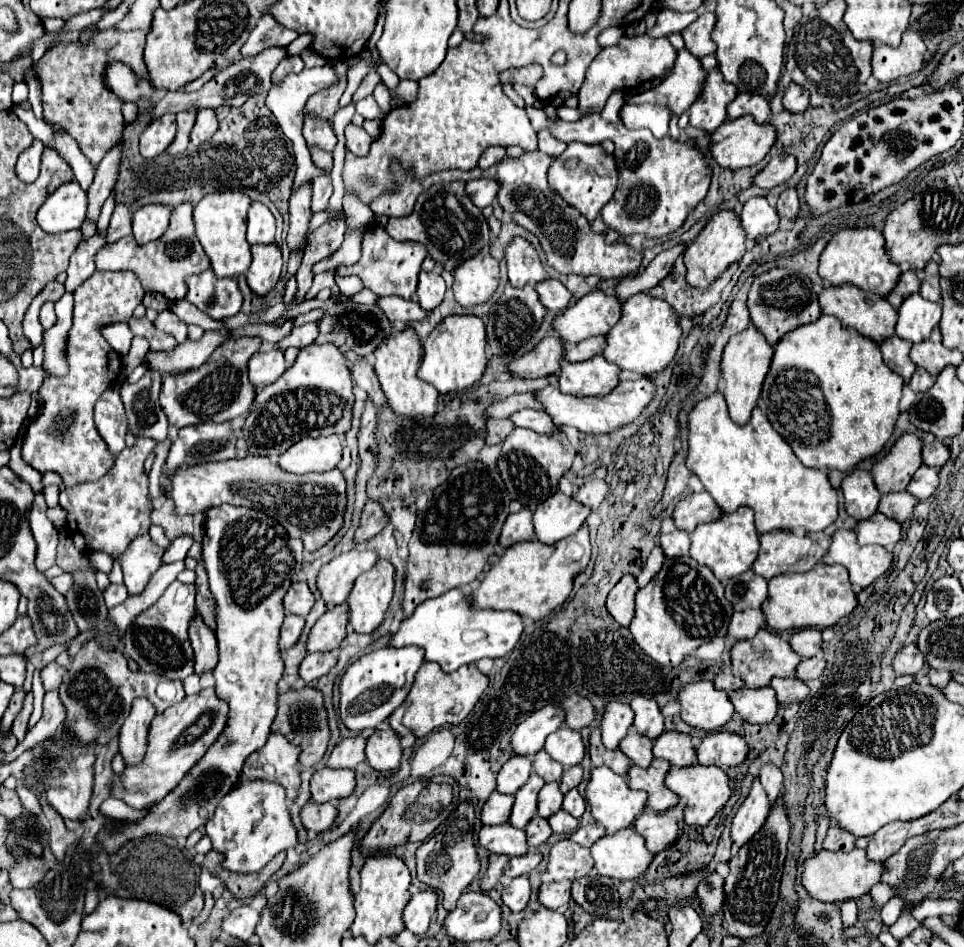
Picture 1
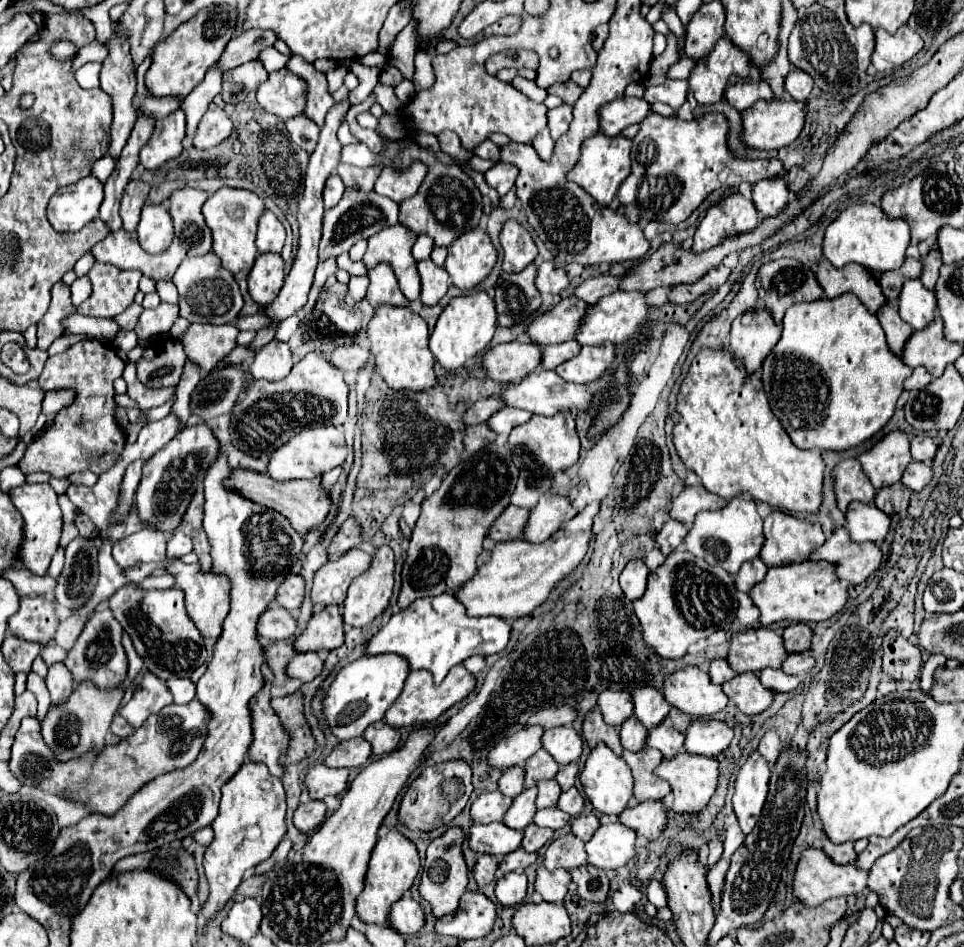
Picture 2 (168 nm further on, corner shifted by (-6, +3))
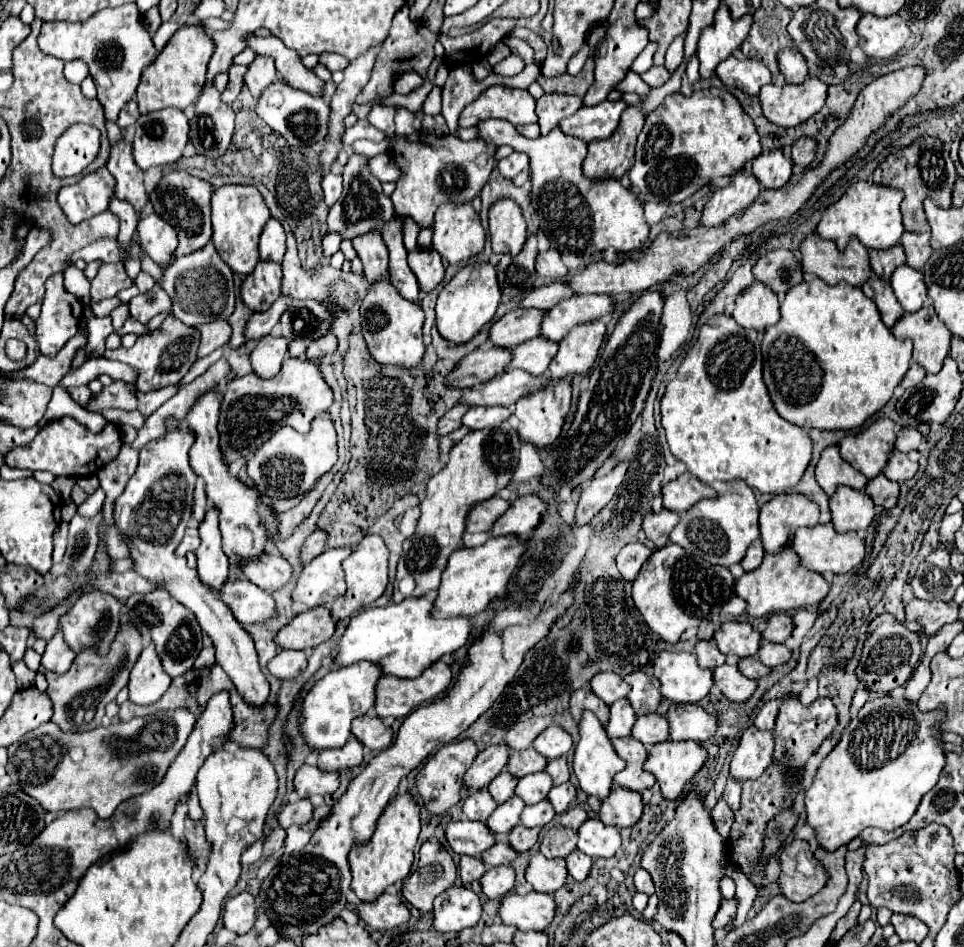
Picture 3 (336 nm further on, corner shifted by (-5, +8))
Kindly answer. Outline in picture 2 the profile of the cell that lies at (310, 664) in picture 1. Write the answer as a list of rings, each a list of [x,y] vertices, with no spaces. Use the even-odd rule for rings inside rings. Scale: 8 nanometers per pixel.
[[[297,653],[287,663],[287,677],[299,679],[299,681],[313,681],[323,669],[323,661],[317,657],[317,653]]]

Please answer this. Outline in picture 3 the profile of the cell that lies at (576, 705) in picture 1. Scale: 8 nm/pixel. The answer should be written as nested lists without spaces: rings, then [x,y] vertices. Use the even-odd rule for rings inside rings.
[[[540,716],[540,718],[530,718],[522,724],[516,724],[514,728],[510,728],[510,732],[506,734],[506,742],[510,746],[510,750],[524,750],[530,748],[534,738],[552,724],[554,720],[550,716]]]

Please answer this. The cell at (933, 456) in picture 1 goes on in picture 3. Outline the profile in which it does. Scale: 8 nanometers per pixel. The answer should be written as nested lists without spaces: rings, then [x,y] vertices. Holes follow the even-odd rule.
[[[902,428],[898,432],[898,440],[896,440],[896,448],[900,452],[912,452],[912,450],[918,450],[922,442],[922,434],[916,430],[916,428]]]

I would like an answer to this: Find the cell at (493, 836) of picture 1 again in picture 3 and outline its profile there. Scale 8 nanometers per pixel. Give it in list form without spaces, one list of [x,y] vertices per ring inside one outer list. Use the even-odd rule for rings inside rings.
[[[458,820],[448,824],[446,840],[456,854],[480,856],[480,852],[486,852],[488,848],[494,846],[496,838],[494,832],[484,822]]]

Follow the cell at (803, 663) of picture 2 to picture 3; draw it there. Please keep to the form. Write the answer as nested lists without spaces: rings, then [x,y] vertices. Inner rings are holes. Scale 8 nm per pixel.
[[[762,642],[762,648],[758,650],[758,658],[762,660],[762,664],[766,666],[780,666],[786,664],[792,658],[792,652],[784,646],[784,644],[770,644],[770,642]]]

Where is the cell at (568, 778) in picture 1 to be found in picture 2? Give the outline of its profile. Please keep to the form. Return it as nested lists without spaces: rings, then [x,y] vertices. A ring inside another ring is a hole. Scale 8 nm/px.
[[[569,763],[567,767],[561,767],[561,769],[559,769],[559,773],[555,775],[555,779],[557,779],[559,787],[561,787],[563,791],[567,791],[567,789],[571,789],[571,787],[575,785],[577,773],[579,773],[579,765],[577,765],[577,763]]]

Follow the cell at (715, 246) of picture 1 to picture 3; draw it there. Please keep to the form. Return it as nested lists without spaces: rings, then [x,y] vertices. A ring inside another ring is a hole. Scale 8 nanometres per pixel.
[[[744,172],[734,174],[730,186],[724,186],[712,194],[702,210],[700,224],[706,228],[720,226],[726,218],[750,208],[760,194],[760,184],[754,176],[746,176]]]

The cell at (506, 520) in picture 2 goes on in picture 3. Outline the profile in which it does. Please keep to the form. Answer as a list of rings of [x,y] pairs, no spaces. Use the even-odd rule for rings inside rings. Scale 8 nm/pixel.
[[[494,498],[494,500],[486,500],[482,504],[478,504],[478,508],[474,508],[474,512],[470,512],[468,520],[466,520],[466,528],[468,532],[490,532],[492,526],[496,524],[496,520],[510,508],[508,500],[502,498]]]

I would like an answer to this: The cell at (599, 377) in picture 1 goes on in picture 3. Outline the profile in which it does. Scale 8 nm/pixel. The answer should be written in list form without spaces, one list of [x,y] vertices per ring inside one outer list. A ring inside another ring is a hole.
[[[602,320],[596,324],[584,324],[582,328],[574,328],[574,332],[570,332],[570,336],[560,342],[558,354],[550,362],[552,378],[562,380],[568,374],[588,374],[592,364],[596,362],[604,336],[606,326]]]

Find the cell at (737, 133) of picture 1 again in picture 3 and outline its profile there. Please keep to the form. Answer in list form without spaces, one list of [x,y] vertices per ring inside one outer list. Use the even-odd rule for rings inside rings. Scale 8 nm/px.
[[[808,78],[800,86],[764,86],[758,94],[762,114],[776,126],[790,128],[812,118],[826,100],[828,86],[818,78]]]

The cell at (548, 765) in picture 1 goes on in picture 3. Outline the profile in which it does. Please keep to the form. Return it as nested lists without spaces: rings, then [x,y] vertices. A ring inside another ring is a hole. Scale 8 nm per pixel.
[[[526,748],[522,752],[512,752],[510,754],[510,760],[508,760],[508,772],[514,774],[516,778],[524,778],[526,774],[532,774],[532,772],[540,772],[544,770],[548,764],[548,760],[534,752],[534,748]]]

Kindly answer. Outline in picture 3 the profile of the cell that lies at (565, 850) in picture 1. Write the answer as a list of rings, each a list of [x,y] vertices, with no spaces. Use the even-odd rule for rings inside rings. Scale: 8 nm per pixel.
[[[554,826],[544,834],[540,852],[546,858],[566,858],[568,854],[572,854],[576,850],[576,842],[578,842],[578,834],[574,830]]]

